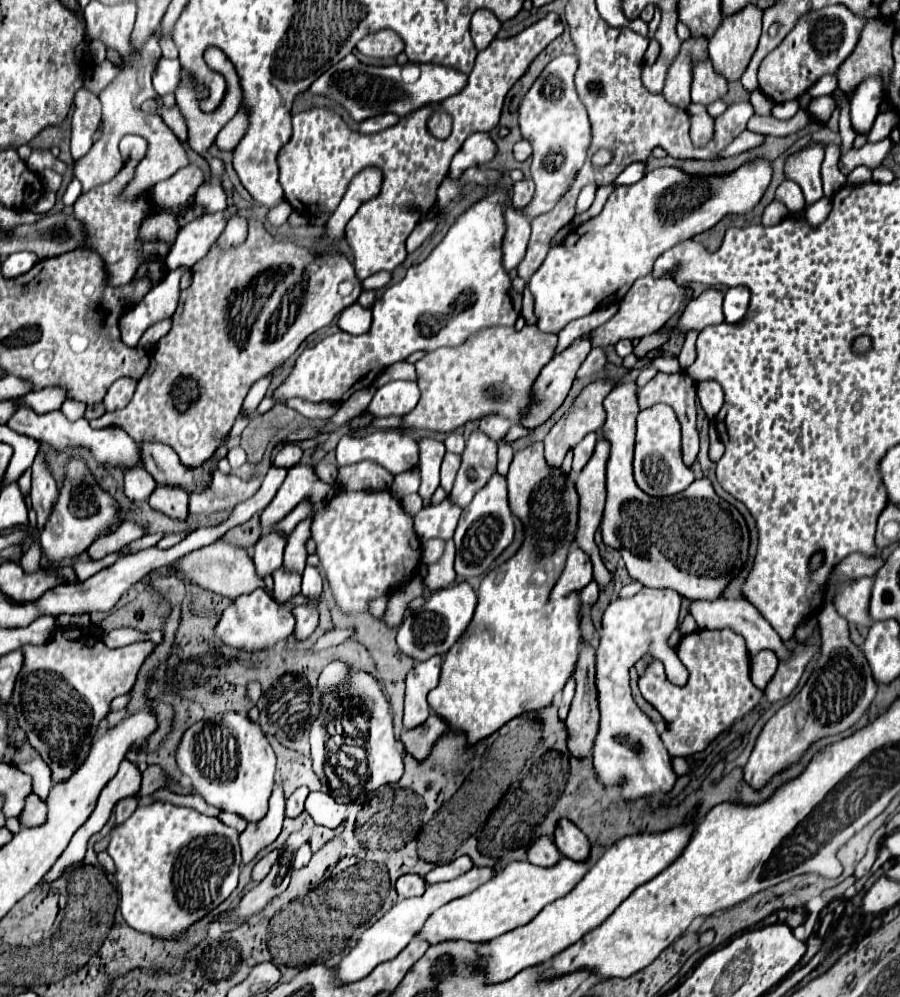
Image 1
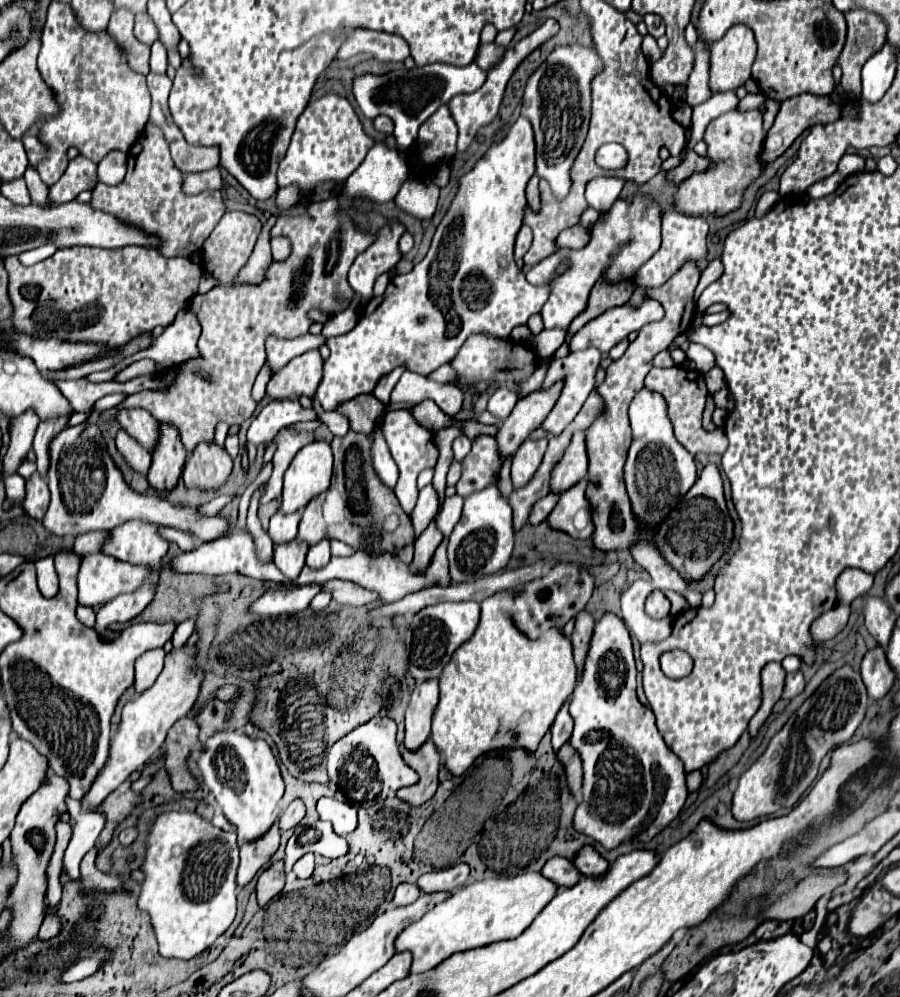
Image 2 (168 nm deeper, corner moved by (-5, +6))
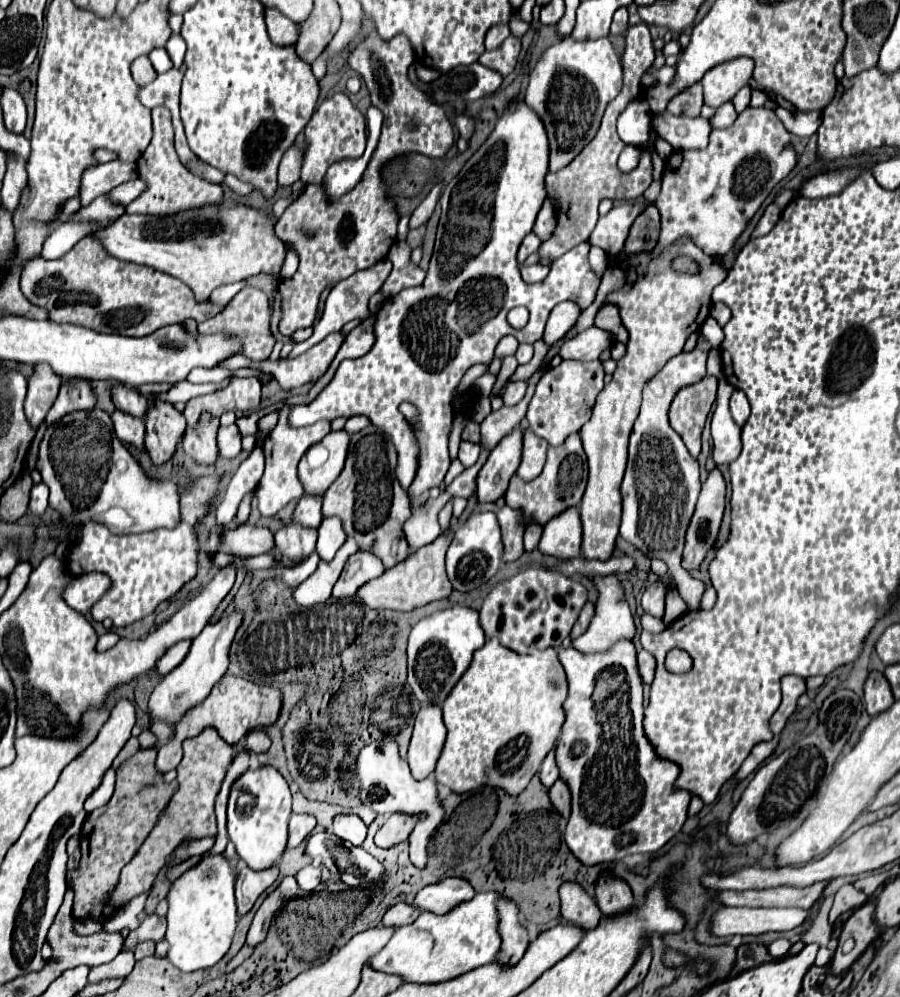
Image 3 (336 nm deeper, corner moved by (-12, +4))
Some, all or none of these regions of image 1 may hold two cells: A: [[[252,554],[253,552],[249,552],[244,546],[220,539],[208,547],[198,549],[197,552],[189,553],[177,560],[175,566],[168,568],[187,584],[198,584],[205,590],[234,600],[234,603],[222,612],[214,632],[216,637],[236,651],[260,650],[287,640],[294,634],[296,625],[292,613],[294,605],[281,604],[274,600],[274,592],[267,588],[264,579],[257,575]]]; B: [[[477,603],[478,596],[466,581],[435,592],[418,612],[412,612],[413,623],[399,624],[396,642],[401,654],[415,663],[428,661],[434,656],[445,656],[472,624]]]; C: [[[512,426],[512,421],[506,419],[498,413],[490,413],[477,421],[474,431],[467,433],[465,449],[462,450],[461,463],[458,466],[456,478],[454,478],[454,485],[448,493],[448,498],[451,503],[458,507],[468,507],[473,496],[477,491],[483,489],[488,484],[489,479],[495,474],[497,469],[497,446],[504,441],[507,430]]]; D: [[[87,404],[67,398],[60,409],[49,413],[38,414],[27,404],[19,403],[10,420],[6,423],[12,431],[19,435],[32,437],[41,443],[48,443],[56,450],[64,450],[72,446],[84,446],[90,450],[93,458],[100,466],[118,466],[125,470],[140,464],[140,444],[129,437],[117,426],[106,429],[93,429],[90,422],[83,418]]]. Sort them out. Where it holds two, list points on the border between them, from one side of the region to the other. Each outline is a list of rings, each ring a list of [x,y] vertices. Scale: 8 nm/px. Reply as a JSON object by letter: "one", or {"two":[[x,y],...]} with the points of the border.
{"A":{"two":[[273,598],[262,588],[258,587],[251,592],[241,594],[234,600]]},"B":"one","C":{"two":[[476,425],[486,435],[497,444]]},"D":{"two":[[60,409],[62,414],[70,420],[82,418]]}}

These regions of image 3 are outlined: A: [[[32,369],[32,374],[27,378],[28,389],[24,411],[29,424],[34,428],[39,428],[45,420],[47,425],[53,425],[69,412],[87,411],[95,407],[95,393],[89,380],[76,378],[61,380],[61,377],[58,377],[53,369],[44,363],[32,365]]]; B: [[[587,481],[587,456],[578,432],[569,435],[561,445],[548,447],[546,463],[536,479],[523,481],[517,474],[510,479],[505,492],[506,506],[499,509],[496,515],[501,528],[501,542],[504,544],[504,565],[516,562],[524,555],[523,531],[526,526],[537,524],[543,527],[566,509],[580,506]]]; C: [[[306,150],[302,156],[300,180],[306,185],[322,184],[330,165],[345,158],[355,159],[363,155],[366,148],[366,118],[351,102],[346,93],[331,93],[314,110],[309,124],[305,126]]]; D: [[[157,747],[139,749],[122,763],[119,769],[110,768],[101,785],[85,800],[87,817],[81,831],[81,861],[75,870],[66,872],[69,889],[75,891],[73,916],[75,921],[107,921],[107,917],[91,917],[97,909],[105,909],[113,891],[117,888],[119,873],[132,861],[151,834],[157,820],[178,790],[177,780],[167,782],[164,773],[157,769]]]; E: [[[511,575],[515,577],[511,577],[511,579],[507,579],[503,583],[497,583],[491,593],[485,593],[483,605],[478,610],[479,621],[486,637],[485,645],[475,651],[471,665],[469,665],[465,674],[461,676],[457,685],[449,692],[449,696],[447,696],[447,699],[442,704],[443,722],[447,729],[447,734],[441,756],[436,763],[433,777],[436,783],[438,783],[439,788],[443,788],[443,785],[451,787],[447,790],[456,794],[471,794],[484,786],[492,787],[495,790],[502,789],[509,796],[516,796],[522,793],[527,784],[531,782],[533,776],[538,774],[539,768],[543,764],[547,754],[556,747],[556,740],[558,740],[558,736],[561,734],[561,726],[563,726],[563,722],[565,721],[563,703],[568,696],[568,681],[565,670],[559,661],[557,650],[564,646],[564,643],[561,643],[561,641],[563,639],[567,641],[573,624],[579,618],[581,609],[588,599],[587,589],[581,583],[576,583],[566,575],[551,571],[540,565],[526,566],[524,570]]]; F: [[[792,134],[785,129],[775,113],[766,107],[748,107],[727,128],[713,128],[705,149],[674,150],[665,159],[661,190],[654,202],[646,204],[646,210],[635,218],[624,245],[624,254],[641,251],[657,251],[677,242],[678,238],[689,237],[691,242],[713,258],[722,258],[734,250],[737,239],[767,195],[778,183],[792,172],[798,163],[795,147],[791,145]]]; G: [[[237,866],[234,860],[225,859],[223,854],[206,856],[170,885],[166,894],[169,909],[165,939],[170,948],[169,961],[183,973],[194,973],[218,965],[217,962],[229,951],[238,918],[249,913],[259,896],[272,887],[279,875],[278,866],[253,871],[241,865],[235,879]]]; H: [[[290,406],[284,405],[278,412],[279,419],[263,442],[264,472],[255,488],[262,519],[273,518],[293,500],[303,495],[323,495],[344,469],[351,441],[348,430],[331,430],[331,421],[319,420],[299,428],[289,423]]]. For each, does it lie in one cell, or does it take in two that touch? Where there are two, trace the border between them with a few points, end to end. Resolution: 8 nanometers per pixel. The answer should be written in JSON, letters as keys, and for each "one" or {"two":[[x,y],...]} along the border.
{"A":{"two":[[62,380],[57,396],[46,412],[46,419]]},"B":{"two":[[506,506],[511,506],[519,511],[519,522],[524,527]]},"C":"one","D":{"two":[[116,770],[113,792],[108,802],[98,806],[88,814]]},"E":{"two":[[486,640],[496,639],[517,653],[530,653],[548,646],[556,650]]},"F":{"two":[[654,202],[653,204],[659,216],[658,248]]},"G":{"two":[[235,879],[233,892],[238,917]]},"H":{"two":[[331,430],[313,444],[297,464],[297,475],[306,493]]}}

